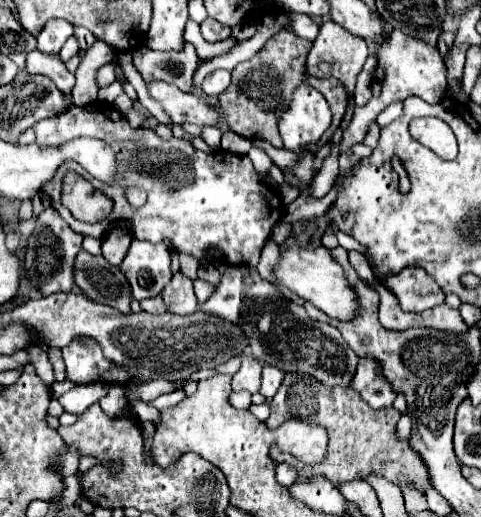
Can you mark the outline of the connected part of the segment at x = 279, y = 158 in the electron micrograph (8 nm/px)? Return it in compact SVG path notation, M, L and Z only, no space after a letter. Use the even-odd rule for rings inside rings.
M260 141L260 143L254 143L254 145L262 147L262 149L270 155L270 159L272 159L280 169L286 169L288 165L292 165L292 163L296 161L296 155L292 155L292 153L286 151L286 149L276 149L276 147L272 147L268 141Z

